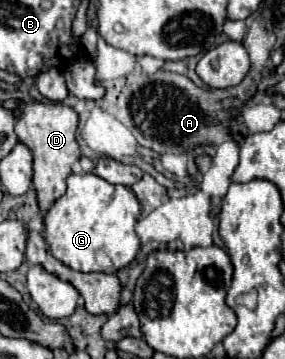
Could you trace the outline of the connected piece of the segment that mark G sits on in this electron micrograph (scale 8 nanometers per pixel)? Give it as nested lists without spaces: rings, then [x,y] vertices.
[[[95,174],[67,178],[67,192],[45,214],[45,240],[57,260],[77,272],[119,272],[141,250],[135,224],[141,204],[129,186],[109,184]]]

